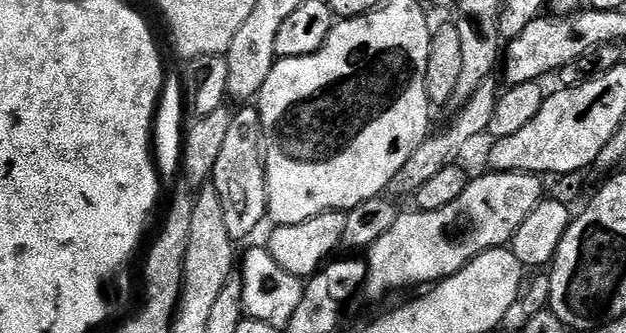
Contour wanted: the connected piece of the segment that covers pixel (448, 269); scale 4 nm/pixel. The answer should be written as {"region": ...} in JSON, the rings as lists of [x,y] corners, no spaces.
{"region":[[[485,171],[482,177],[474,176],[469,182],[467,191],[450,203],[447,207],[439,207],[439,211],[412,211],[413,213],[398,212],[395,223],[380,239],[367,250],[368,269],[363,288],[364,295],[377,301],[388,295],[392,289],[405,289],[408,285],[425,285],[436,283],[455,275],[471,259],[475,259],[488,249],[500,249],[512,242],[515,231],[519,231],[519,223],[535,211],[535,207],[546,196],[541,186],[542,178],[536,173],[495,173]]]}

